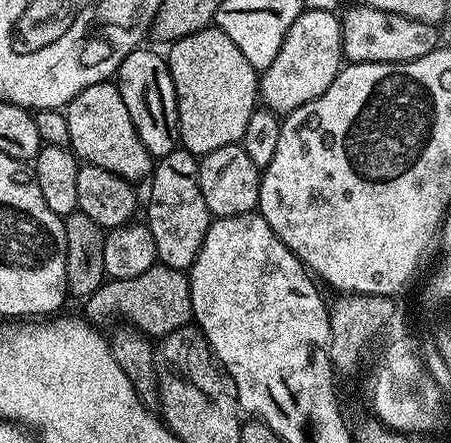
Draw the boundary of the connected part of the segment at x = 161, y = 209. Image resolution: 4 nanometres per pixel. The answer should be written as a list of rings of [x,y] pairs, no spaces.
[[[175,146],[166,156],[157,157],[152,171],[148,177],[150,184],[150,197],[145,197],[144,212],[146,217],[144,223],[152,230],[152,242],[156,242],[156,254],[161,263],[170,268],[180,268],[188,270],[194,265],[194,260],[198,257],[200,246],[204,242],[204,234],[208,234],[210,229],[211,214],[208,206],[204,202],[204,194],[200,194],[200,178],[198,177],[199,157],[193,156],[187,148]]]

